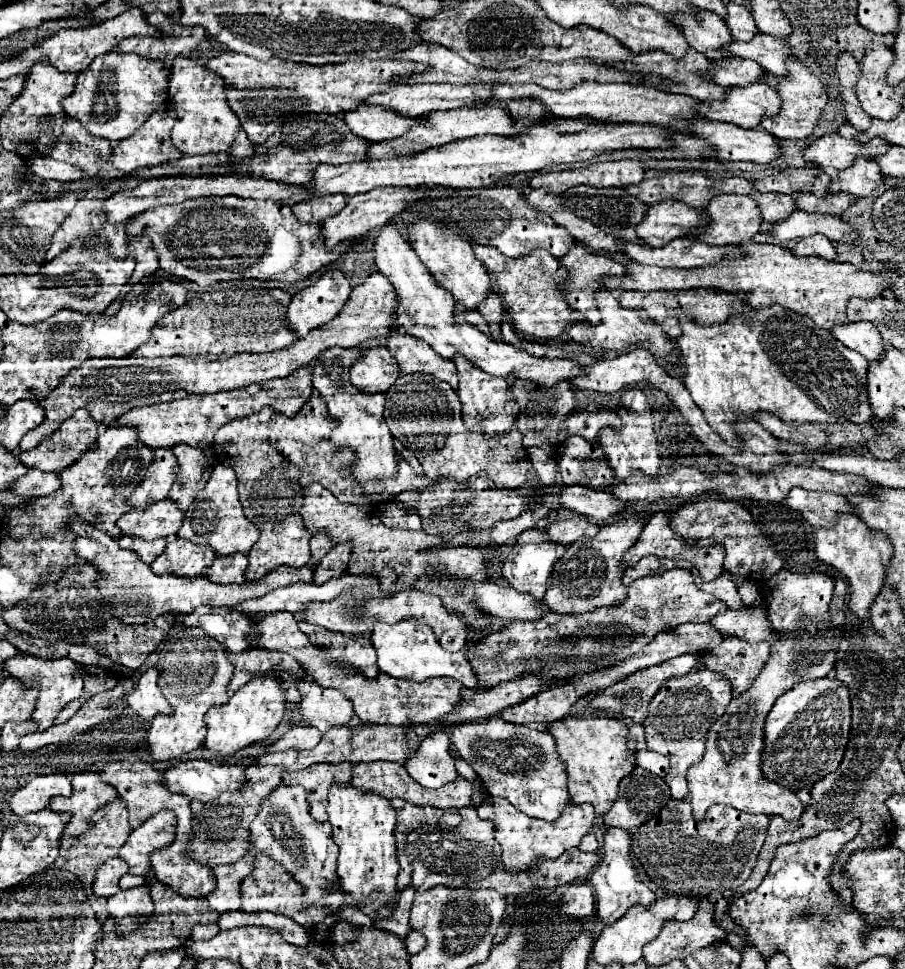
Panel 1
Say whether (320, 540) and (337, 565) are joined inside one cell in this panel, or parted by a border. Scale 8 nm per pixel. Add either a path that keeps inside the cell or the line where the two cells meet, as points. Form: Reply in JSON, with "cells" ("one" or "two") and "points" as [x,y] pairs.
{"cells":"two","points":[[313,563],[316,563],[317,561],[319,561],[319,559],[321,559],[321,557],[324,557],[333,548],[334,544]]}

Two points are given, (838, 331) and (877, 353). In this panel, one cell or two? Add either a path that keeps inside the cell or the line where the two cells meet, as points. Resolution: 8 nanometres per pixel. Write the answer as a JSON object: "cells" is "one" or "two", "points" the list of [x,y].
{"cells":"one","points":[[859,340]]}

